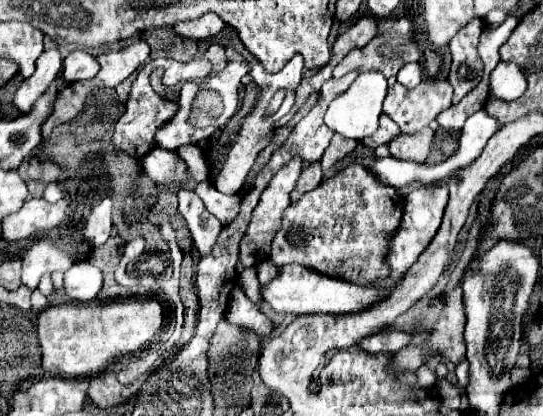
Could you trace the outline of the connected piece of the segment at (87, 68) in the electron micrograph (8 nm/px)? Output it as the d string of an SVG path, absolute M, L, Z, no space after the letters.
M74 50L70 52L64 62L62 62L64 70L62 70L62 76L66 82L78 82L78 80L92 80L98 70L100 70L100 64L96 62L94 56L90 56L88 52L84 50Z

